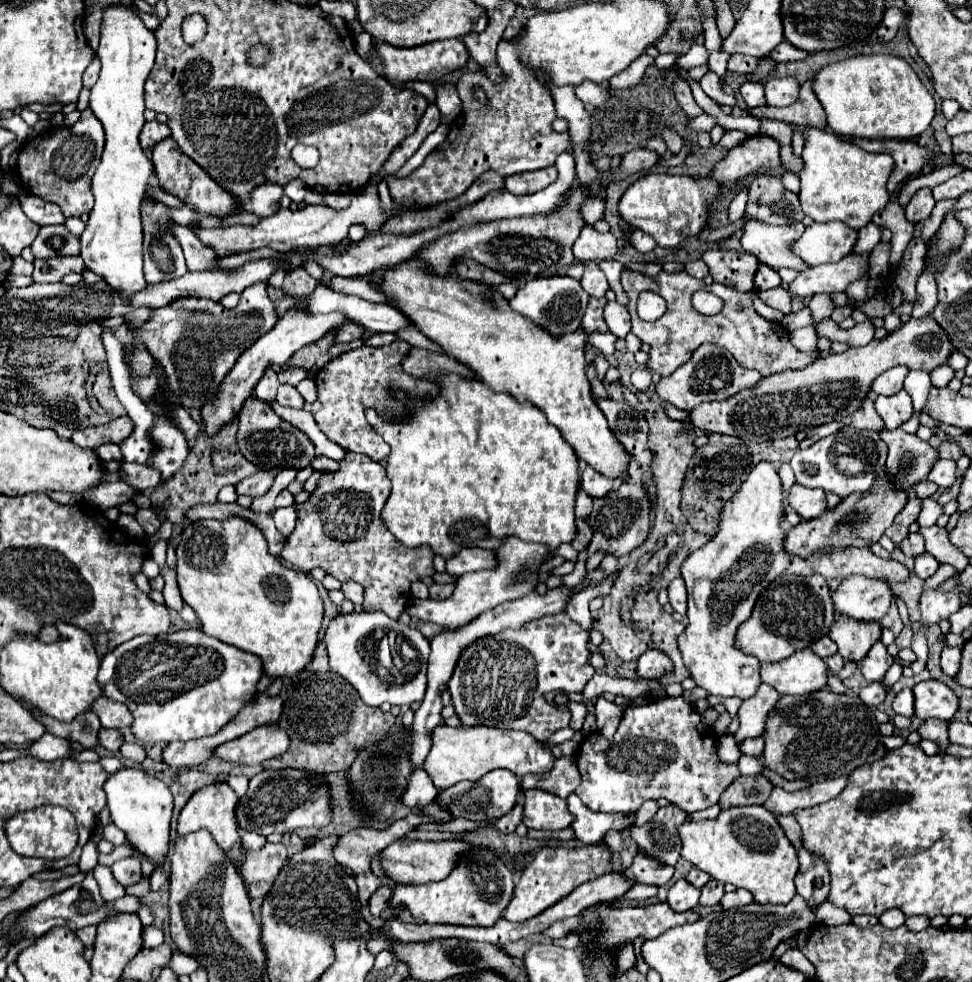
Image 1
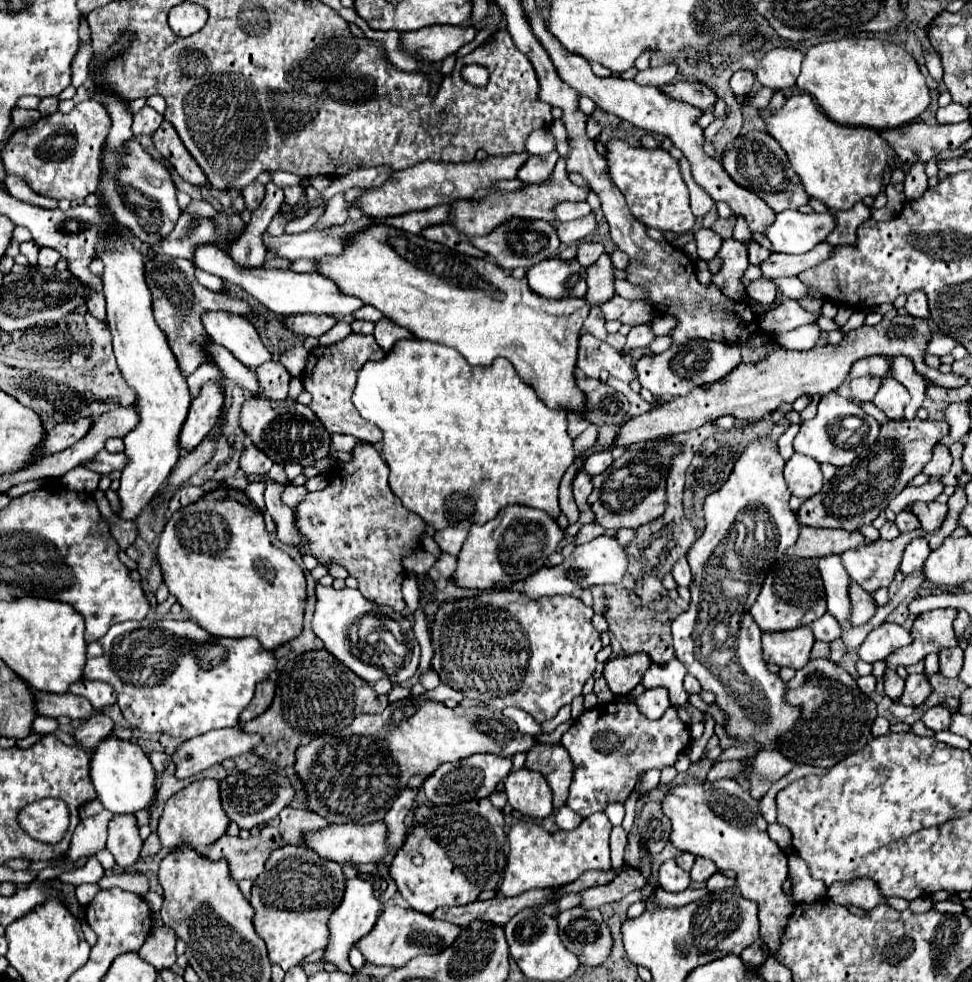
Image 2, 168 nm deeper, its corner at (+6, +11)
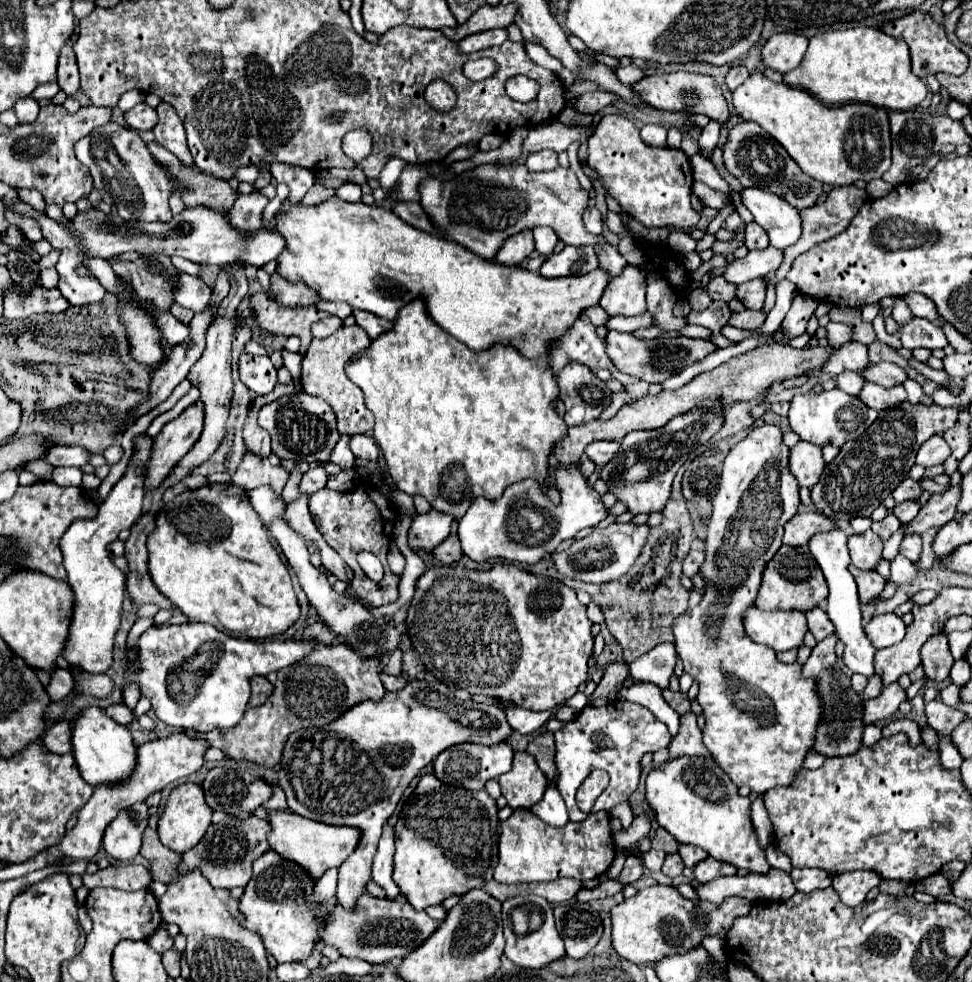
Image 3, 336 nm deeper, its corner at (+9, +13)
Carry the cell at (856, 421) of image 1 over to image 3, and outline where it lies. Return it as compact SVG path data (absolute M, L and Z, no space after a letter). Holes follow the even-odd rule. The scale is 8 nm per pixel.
M878 362L878 364L870 364L866 370L864 370L864 378L866 380L872 380L880 386L886 386L886 388L892 388L892 386L898 386L902 384L908 374L906 370L902 370L900 366L896 364L890 364L890 362Z

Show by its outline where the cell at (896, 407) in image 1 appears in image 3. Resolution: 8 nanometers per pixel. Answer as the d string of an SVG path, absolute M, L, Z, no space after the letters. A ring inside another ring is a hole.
M866 382L864 388L860 390L858 396L864 404L868 404L874 410L884 410L894 404L900 404L906 400L906 390L904 386L894 386L894 388L882 388L880 384L870 384Z

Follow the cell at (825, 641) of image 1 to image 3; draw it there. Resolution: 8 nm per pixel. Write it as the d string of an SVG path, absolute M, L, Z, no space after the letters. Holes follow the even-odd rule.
M810 608L810 612L804 614L806 616L806 624L808 624L808 630L814 634L816 640L824 640L830 632L834 632L834 624L830 622L830 618L826 616L826 612L822 608Z

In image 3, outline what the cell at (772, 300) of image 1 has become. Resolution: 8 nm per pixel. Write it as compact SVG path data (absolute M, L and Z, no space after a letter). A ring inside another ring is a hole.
M762 278L740 284L736 290L736 298L746 306L746 310L762 310L766 296L766 282Z

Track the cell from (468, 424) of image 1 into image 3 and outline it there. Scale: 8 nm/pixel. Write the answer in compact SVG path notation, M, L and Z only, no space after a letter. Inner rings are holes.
M412 300L410 304L402 306L400 312L398 312L398 320L394 320L394 326L388 332L382 332L378 338L370 340L370 346L366 350L362 350L360 354L356 354L352 360L346 362L346 376L356 386L362 388L362 392L366 396L366 406L376 416L374 440L376 440L376 444L380 446L380 450L386 458L388 474L392 476L396 488L410 494L410 496L414 496L414 494L424 496L432 504L432 508L436 508L440 512L446 512L454 518L462 518L464 512L470 508L472 500L478 498L478 496L496 500L496 498L502 496L506 486L510 486L514 482L520 482L524 478L534 478L534 480L542 482L546 478L548 454L550 454L552 446L562 436L566 436L568 426L558 416L558 412L550 406L558 398L558 384L556 384L556 378L552 374L552 366L548 362L524 358L510 344L494 344L488 350L474 352L474 350L466 348L466 344L462 344L460 340L454 340L454 336L450 336L446 330L438 328L438 324L434 324L434 320L430 320L430 316L426 316L426 304L422 304L422 300Z

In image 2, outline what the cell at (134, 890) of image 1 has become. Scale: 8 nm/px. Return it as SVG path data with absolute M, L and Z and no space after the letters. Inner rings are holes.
M151 834L147 840L145 840L140 856L142 858L146 858L148 856L153 856L153 854L157 854L161 850L161 844L159 844L159 838L157 838L157 834Z

